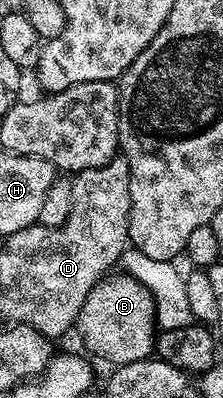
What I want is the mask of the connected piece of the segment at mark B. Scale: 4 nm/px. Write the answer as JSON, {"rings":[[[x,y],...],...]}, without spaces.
{"rings":[[[127,274],[120,276],[109,275],[100,283],[95,284],[82,306],[74,325],[75,331],[80,331],[80,340],[96,356],[101,356],[104,360],[109,360],[112,366],[147,360],[153,355],[156,347],[158,329],[156,327],[156,304],[143,286]]]}

